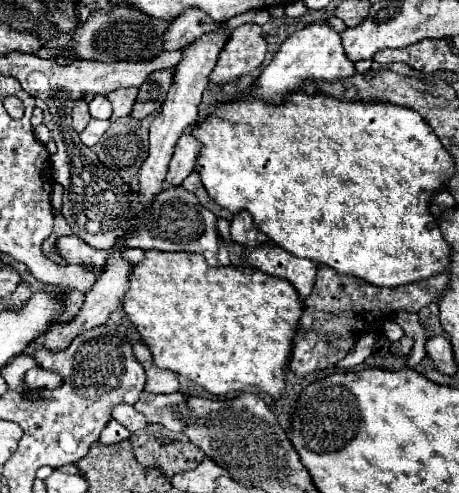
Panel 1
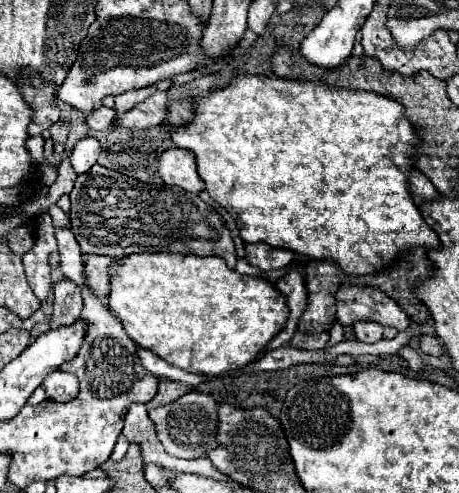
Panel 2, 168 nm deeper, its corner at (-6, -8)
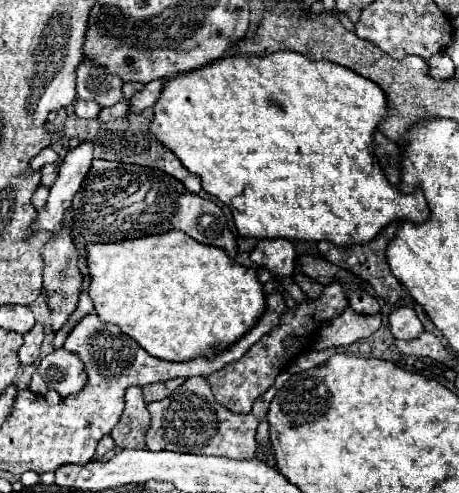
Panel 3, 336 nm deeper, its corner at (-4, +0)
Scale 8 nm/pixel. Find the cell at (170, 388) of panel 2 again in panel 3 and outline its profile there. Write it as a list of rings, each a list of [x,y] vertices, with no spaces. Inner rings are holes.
[[[176,378],[176,380],[168,380],[168,382],[158,382],[152,386],[144,388],[144,400],[146,402],[154,402],[154,400],[164,400],[166,396],[170,396],[178,386],[182,386],[184,380]]]

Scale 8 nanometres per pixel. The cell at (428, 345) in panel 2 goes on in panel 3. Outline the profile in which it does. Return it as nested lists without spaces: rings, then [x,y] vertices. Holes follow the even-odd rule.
[[[400,306],[390,314],[390,330],[398,340],[414,340],[424,332],[424,326],[412,308]]]

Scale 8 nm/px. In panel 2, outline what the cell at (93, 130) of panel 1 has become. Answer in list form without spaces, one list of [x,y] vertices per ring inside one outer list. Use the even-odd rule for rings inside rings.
[[[82,138],[72,154],[70,154],[70,164],[74,168],[74,172],[80,176],[80,174],[86,174],[90,172],[90,168],[96,164],[98,160],[98,154],[100,154],[100,144],[96,138]]]

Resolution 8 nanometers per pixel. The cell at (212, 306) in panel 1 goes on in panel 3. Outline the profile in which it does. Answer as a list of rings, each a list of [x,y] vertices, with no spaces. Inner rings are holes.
[[[172,230],[168,234],[148,238],[86,244],[86,248],[92,276],[90,298],[96,314],[100,320],[120,326],[126,336],[134,338],[148,354],[160,360],[186,362],[198,356],[212,360],[212,356],[236,344],[264,314],[266,294],[256,270],[236,264],[220,248],[200,244],[184,232]]]

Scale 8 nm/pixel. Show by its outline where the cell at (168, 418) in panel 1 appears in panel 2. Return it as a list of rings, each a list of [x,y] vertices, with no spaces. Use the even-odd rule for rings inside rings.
[[[190,390],[186,396],[154,408],[148,412],[150,420],[156,426],[158,440],[166,448],[170,456],[176,458],[186,458],[186,460],[196,460],[196,458],[206,458],[210,450],[218,446],[216,442],[216,432],[218,432],[218,402],[212,394],[200,392],[200,390]]]

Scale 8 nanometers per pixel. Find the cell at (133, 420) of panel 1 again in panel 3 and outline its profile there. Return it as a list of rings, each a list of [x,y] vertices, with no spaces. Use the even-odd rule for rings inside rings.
[[[130,386],[126,390],[126,410],[120,416],[118,426],[112,430],[112,438],[118,448],[144,448],[144,432],[148,430],[150,416],[146,402],[142,400],[142,388]]]

